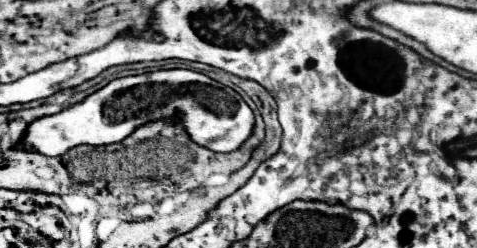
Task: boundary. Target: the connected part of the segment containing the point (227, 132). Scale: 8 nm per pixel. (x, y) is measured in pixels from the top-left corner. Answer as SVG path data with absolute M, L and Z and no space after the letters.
M155 70L155 72L147 72L147 74L139 74L139 76L117 78L117 80L109 82L105 88L87 96L83 102L79 102L79 104L75 104L75 106L71 106L71 108L67 108L59 114L43 116L43 118L31 122L27 132L25 132L25 138L21 140L21 146L25 146L27 150L37 150L45 156L61 156L69 148L75 148L79 144L105 146L105 144L121 142L129 134L133 134L137 128L149 124L149 122L155 122L155 120L173 120L175 124L181 124L195 144L209 148L213 152L233 152L233 150L237 150L251 136L253 124L255 124L251 108L245 104L245 100L235 90L231 90L231 88L223 90L219 82L211 80L209 76L205 76L201 72Z

